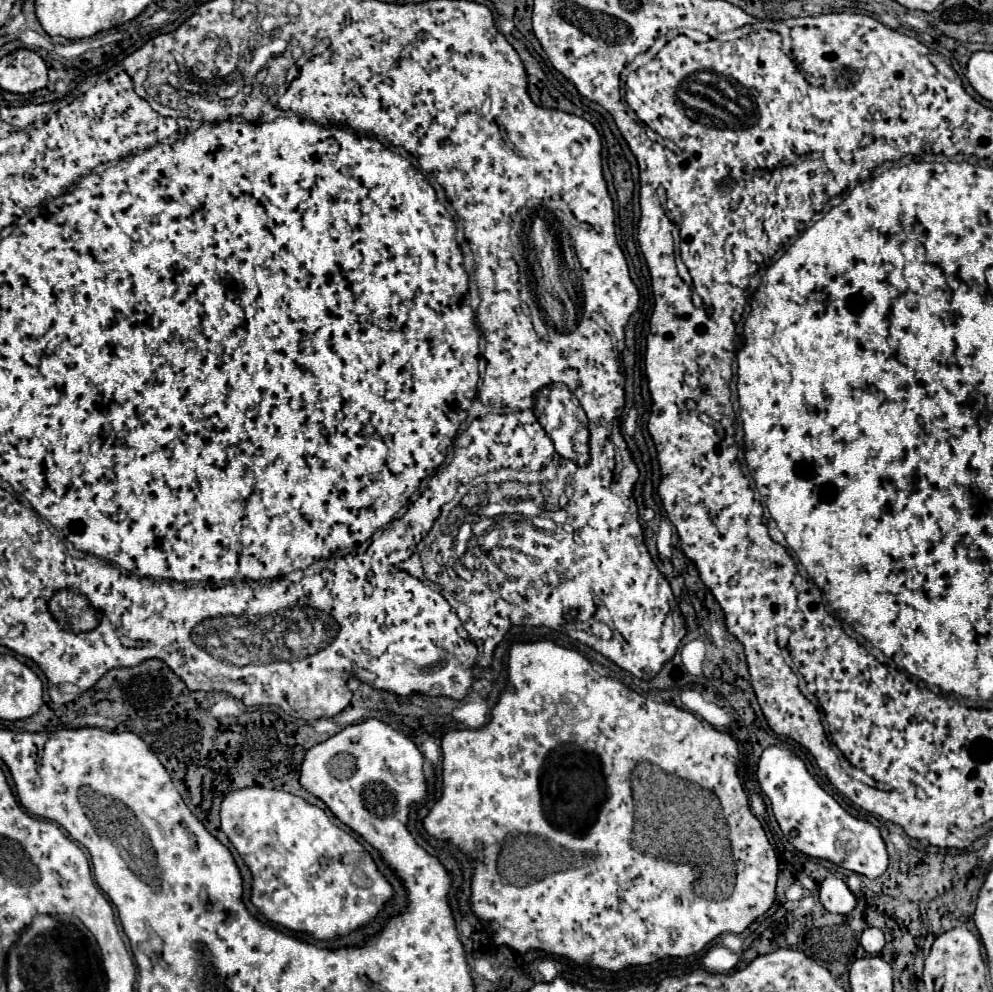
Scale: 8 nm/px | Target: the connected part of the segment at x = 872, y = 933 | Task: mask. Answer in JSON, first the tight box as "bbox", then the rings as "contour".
{"bbox":[860,928,884,954],"contour":[[[866,928],[862,932],[860,944],[868,954],[878,954],[884,948],[884,934],[878,928]]]}

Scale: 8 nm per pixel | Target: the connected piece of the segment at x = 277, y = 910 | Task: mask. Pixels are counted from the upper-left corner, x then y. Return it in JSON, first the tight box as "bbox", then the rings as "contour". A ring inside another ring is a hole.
{"bbox":[220,788,392,940],"contour":[[[240,788],[224,796],[220,808],[222,830],[252,872],[252,904],[270,920],[294,932],[308,932],[318,940],[330,940],[368,924],[392,898],[392,886],[376,870],[364,846],[348,832],[332,824],[328,814],[294,794],[268,788]],[[362,870],[370,886],[356,886],[352,872]]]}

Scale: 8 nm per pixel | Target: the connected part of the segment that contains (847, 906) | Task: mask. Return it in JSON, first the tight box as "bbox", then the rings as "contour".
{"bbox":[820,876,856,914],"contour":[[[828,876],[820,884],[820,902],[832,914],[850,914],[856,906],[854,894],[848,890],[846,882],[836,876]]]}

